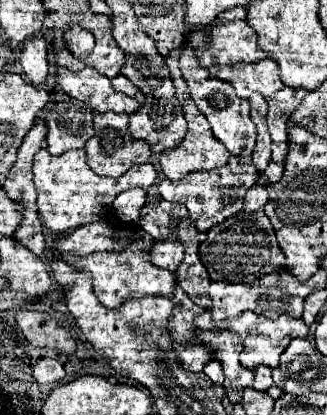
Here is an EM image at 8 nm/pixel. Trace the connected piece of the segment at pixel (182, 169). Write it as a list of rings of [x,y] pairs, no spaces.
[[[176,48],[168,54],[166,58],[166,66],[170,68],[170,76],[172,76],[172,82],[176,86],[176,98],[180,100],[182,104],[182,110],[184,110],[184,116],[186,116],[186,122],[188,122],[188,134],[186,138],[182,140],[182,144],[178,148],[172,148],[172,150],[166,150],[160,154],[160,166],[162,166],[162,172],[166,174],[166,178],[170,180],[180,180],[184,178],[186,174],[190,172],[196,172],[196,170],[214,170],[218,166],[224,166],[230,158],[230,152],[226,150],[226,146],[222,146],[222,142],[218,142],[210,130],[210,124],[206,122],[206,116],[194,106],[194,100],[188,96],[188,86],[178,70],[178,56],[180,56],[182,48]]]

